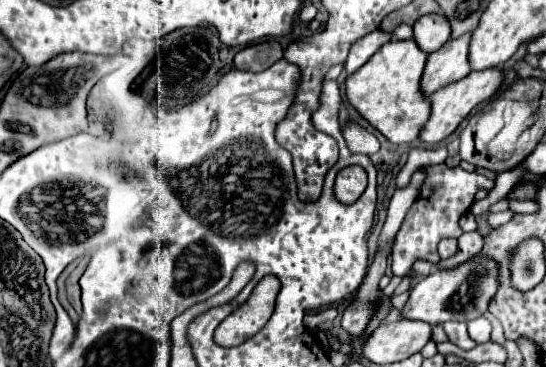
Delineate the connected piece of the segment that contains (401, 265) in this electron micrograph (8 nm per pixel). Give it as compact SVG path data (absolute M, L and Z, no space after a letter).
M446 163L440 165L426 165L426 179L420 187L420 193L414 201L414 205L410 207L396 239L392 245L392 273L404 277L408 273L408 269L412 267L412 263L416 261L428 261L438 265L440 263L440 255L436 251L436 245L440 239L446 237L460 237L462 229L458 225L460 217L466 215L466 211L470 209L470 205L474 203L474 195L480 187L492 187L494 183L476 173L476 171L466 171L460 165L458 167L448 167Z

